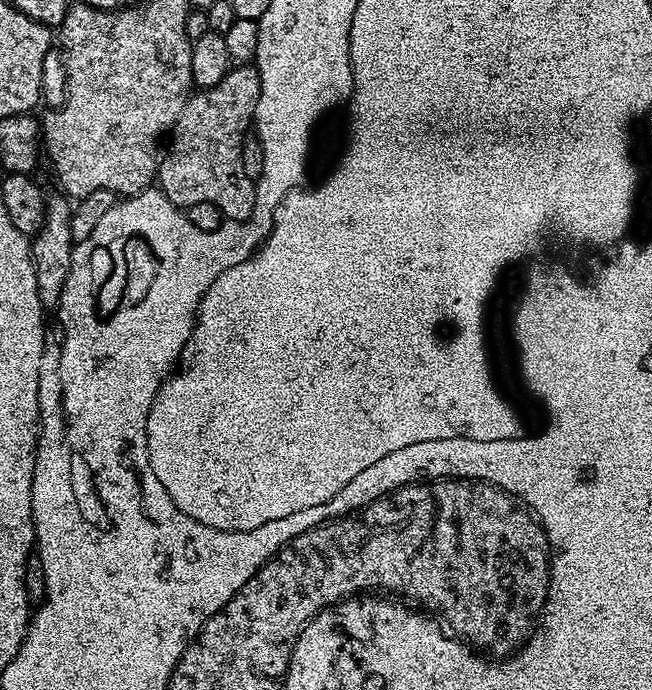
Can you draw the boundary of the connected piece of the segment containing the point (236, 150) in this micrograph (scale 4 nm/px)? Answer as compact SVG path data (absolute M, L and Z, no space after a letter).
M241 64L228 69L226 78L222 78L222 82L218 82L218 86L210 86L203 90L196 90L189 95L188 101L184 103L182 114L178 114L175 124L170 129L170 137L172 141L167 141L166 151L163 153L160 167L158 169L158 187L166 198L170 198L170 202L174 202L177 208L187 210L190 206L194 206L198 202L210 202L214 206L218 206L223 210L225 217L232 222L243 222L252 215L252 207L256 201L256 186L253 177L248 177L248 172L244 169L244 131L251 129L254 124L256 115L256 103L260 97L260 75L258 70L252 64Z

